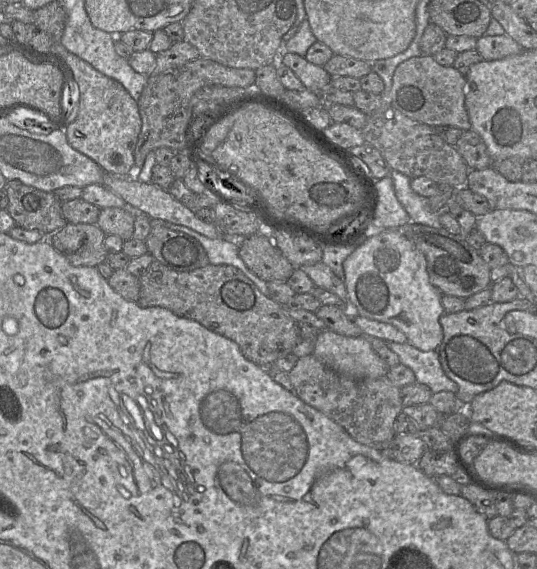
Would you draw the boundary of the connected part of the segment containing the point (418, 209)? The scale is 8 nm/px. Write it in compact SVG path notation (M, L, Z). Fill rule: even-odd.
M391 170L389 176L393 182L396 197L410 216L411 223L441 227L439 223L441 212L432 210L429 199L413 191L410 186L411 178L396 170Z

